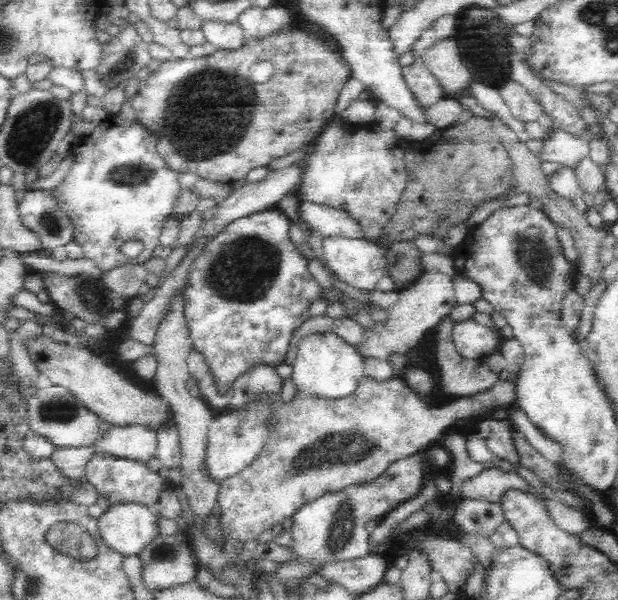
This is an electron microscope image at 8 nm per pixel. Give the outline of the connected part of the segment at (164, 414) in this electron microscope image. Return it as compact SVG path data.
M46 336L31 343L32 355L37 370L43 377L49 378L53 385L67 387L69 393L79 398L101 421L112 426L142 427L159 431L176 425L175 412L171 404L153 389L143 389L133 381L127 381L116 366L105 361L103 355L86 348L71 349L63 342L55 342Z

